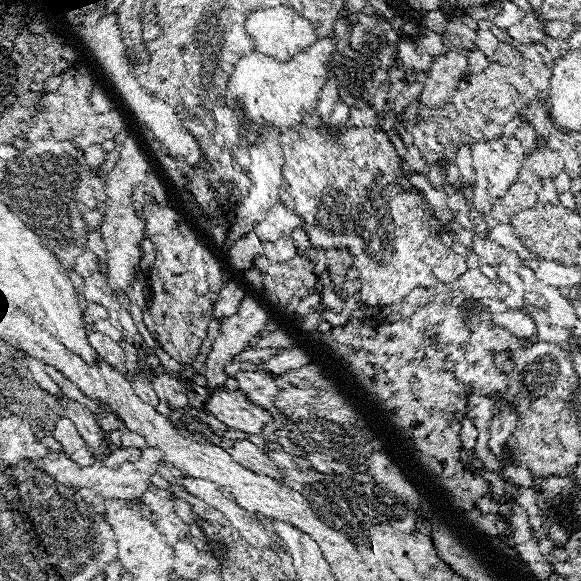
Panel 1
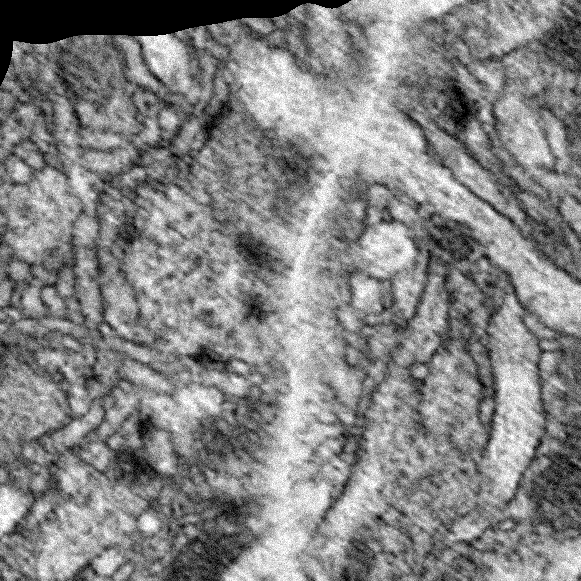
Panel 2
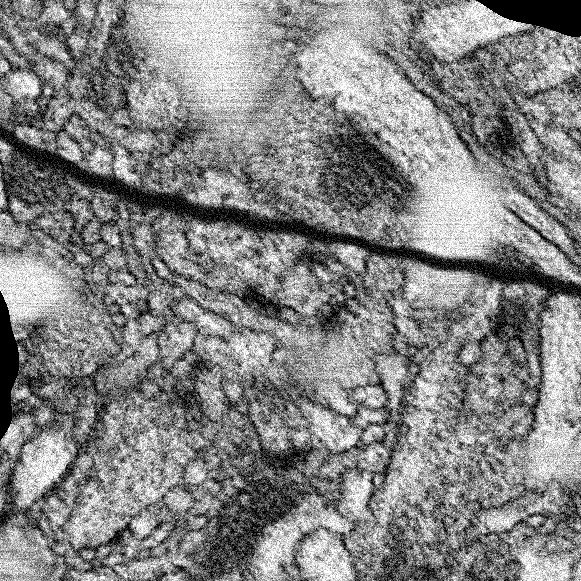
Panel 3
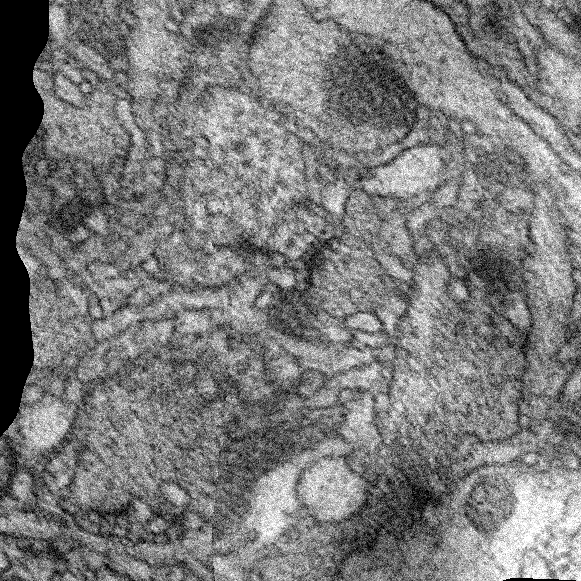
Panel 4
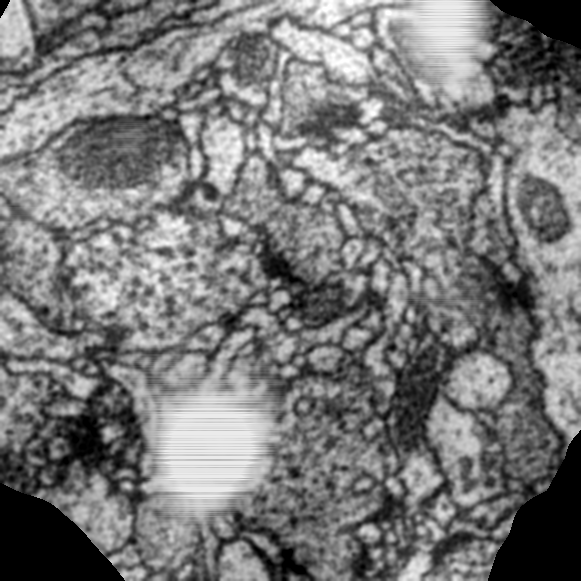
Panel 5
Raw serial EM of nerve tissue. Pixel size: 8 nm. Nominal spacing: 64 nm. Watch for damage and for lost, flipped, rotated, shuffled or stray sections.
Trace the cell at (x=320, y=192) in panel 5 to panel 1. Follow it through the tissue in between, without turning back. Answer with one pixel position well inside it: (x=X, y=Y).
(x=290, y=357)

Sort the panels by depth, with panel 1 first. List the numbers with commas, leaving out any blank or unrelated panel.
1, 2, 3, 4, 5

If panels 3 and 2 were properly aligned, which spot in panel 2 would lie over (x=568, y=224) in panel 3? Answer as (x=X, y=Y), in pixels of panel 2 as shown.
(x=521, y=196)

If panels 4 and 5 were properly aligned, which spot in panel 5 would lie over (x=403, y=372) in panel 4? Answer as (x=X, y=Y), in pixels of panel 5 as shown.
(x=406, y=244)

